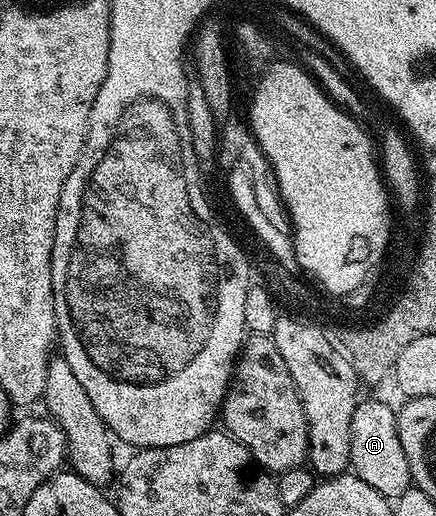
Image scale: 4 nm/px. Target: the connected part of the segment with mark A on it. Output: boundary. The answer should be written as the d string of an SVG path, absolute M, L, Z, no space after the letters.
M361 400L350 423L351 472L389 499L401 497L414 485L406 451L402 451L402 439L398 439L396 415L397 410L384 401Z

